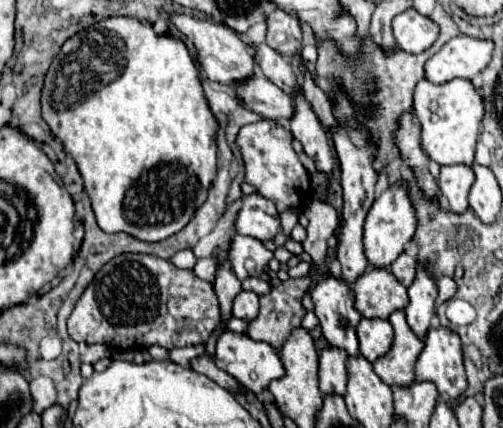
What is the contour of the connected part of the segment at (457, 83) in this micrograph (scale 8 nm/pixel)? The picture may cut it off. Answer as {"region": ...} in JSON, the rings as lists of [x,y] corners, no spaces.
{"region":[[[422,79],[414,91],[414,113],[422,123],[422,149],[432,161],[440,165],[472,165],[480,135],[480,121],[484,117],[484,101],[472,81],[452,79],[448,83],[436,85],[428,79]]]}

